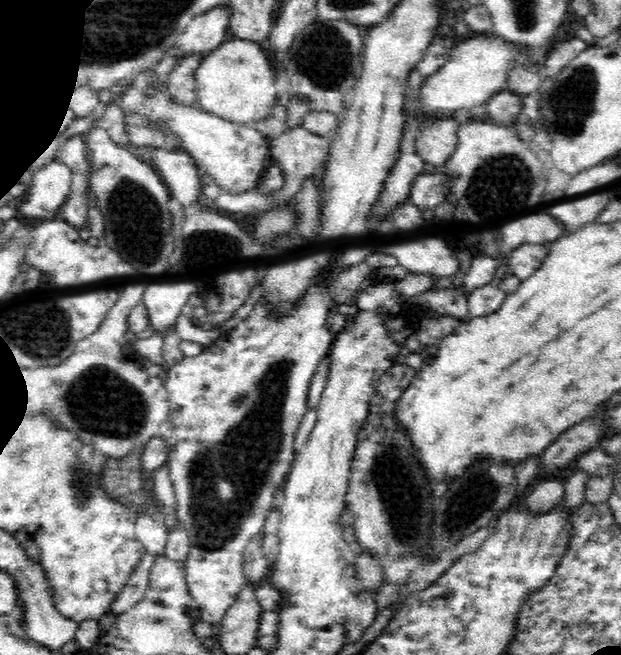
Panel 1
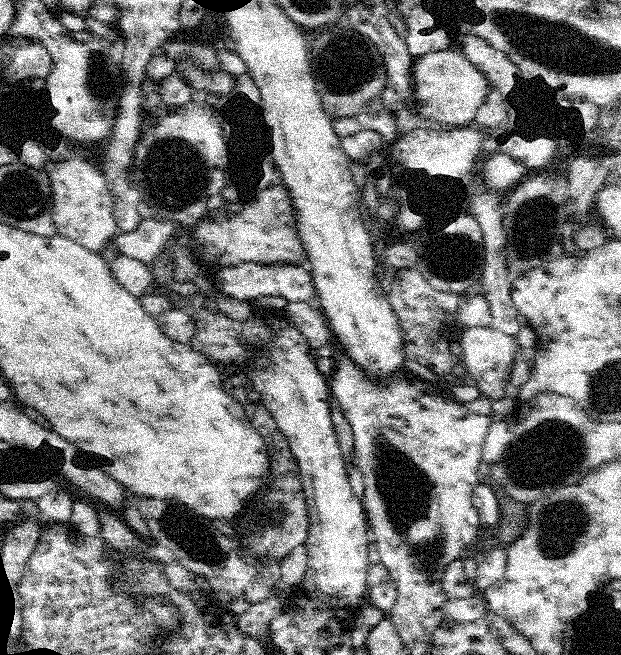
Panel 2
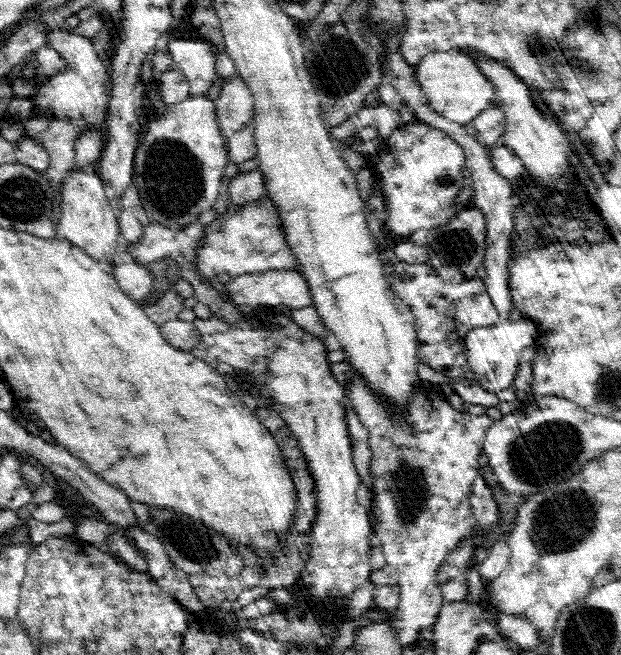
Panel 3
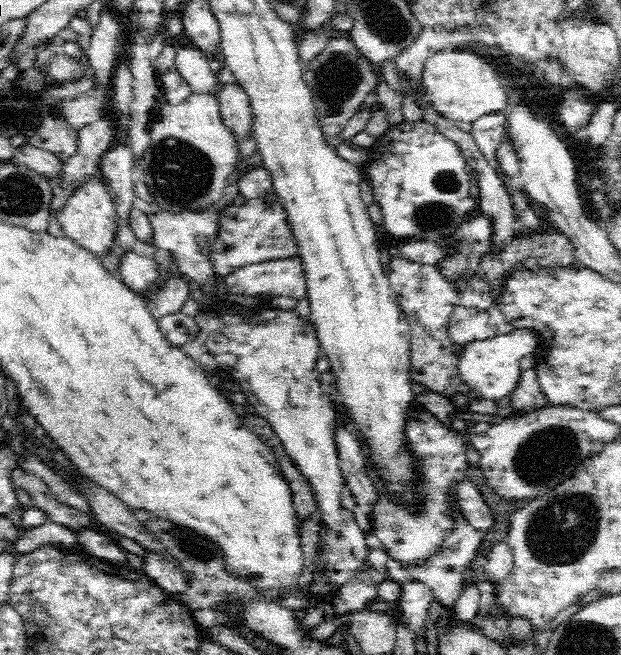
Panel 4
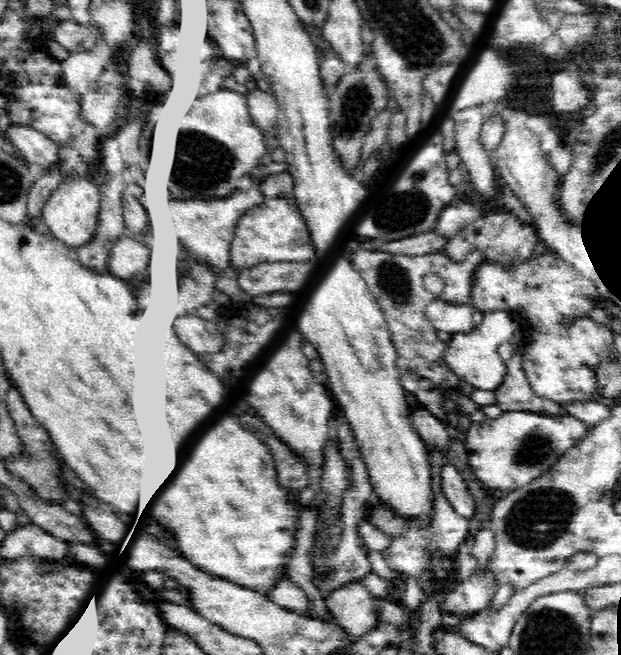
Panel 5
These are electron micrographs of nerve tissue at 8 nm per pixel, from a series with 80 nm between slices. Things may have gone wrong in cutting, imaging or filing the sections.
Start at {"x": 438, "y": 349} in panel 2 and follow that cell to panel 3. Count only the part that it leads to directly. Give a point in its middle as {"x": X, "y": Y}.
{"x": 431, "y": 299}

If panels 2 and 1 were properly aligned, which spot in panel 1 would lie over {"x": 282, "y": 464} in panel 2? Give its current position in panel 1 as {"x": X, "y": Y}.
{"x": 370, "y": 431}

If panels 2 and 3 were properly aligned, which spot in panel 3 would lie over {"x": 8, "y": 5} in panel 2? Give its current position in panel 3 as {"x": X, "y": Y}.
{"x": 7, "y": 3}

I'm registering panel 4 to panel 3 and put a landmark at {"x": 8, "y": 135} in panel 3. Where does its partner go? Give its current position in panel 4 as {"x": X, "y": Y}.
{"x": 8, "y": 132}

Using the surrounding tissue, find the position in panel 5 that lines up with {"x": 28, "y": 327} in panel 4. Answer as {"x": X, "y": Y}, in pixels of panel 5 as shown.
{"x": 8, "y": 309}

